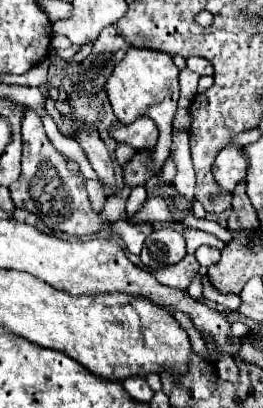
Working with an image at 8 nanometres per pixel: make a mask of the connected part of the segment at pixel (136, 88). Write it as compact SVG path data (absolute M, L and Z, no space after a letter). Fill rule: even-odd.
M129 48L125 58L115 66L111 76L107 78L105 92L119 122L131 124L139 116L147 116L157 124L159 146L151 156L151 168L159 170L171 152L171 130L173 130L171 122L177 112L177 98L179 98L179 68L173 64L171 56L149 48Z

